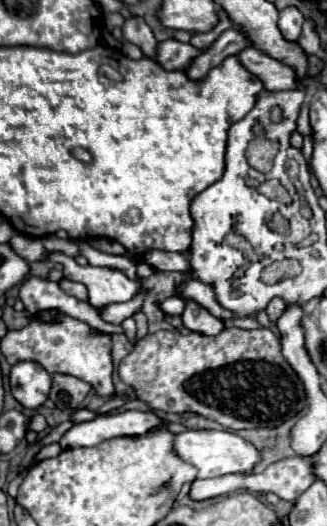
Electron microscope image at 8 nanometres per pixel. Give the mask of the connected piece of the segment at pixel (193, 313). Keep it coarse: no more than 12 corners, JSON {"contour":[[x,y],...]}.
{"contour":[[188,299],[182,321],[190,331],[218,335],[222,319]]}

